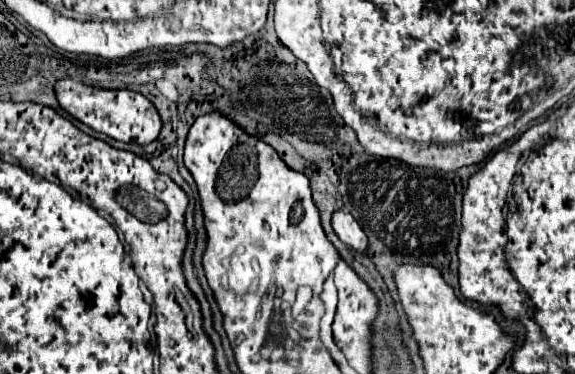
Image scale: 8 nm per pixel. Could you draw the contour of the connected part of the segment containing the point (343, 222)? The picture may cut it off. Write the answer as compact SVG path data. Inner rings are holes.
M336 209L332 213L332 229L340 237L340 241L346 243L348 247L352 247L356 251L364 251L366 249L368 239L364 235L364 231L356 223L356 219L350 213L346 213L344 209Z

